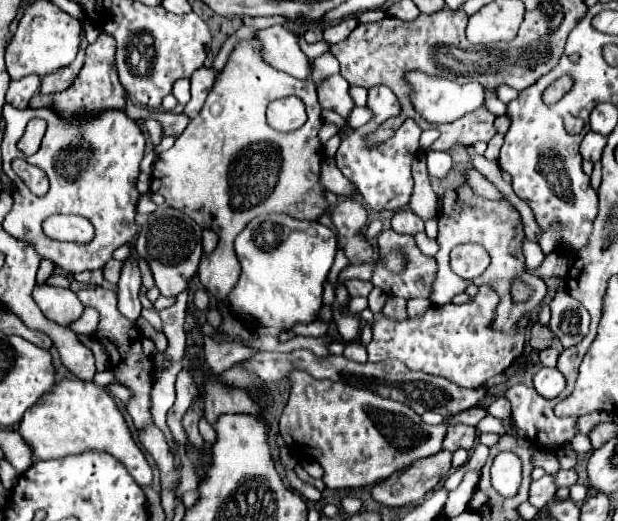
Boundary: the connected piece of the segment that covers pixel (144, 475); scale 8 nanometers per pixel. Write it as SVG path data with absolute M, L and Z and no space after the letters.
M77 378L61 380L51 394L41 396L41 400L25 412L19 424L19 434L31 448L33 462L81 454L85 450L101 450L115 456L139 486L151 484L153 472L145 454L133 440L125 418L117 410L113 398L95 382L83 382Z

